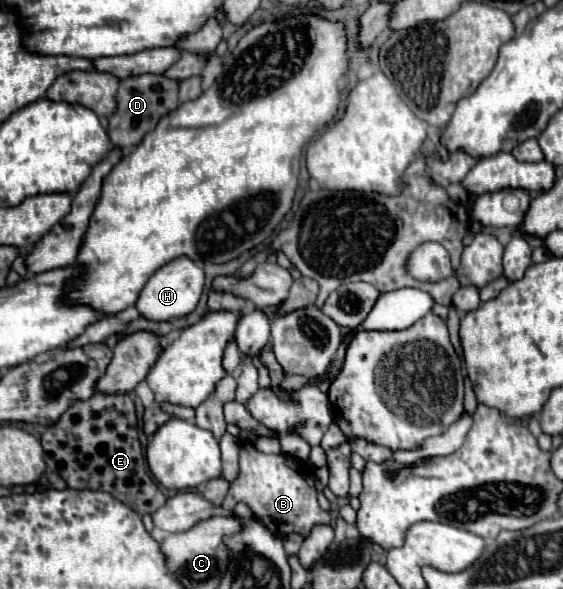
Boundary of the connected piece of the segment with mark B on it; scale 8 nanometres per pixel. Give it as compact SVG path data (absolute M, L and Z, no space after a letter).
M241 442L239 468L239 478L231 484L221 504L225 510L233 510L239 502L247 504L253 516L261 524L267 524L269 530L279 538L285 538L289 534L309 536L315 524L331 522L331 514L325 512L317 502L315 474L305 466L305 462L293 460L287 454L265 454L259 452L253 442Z

